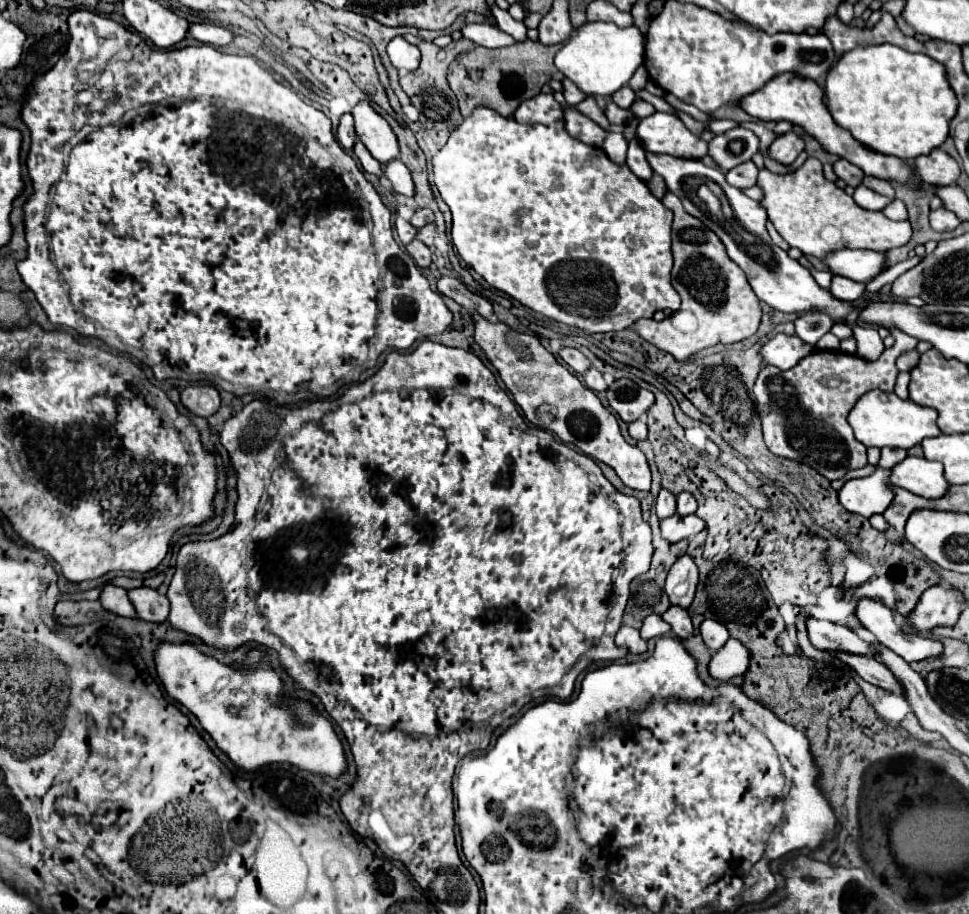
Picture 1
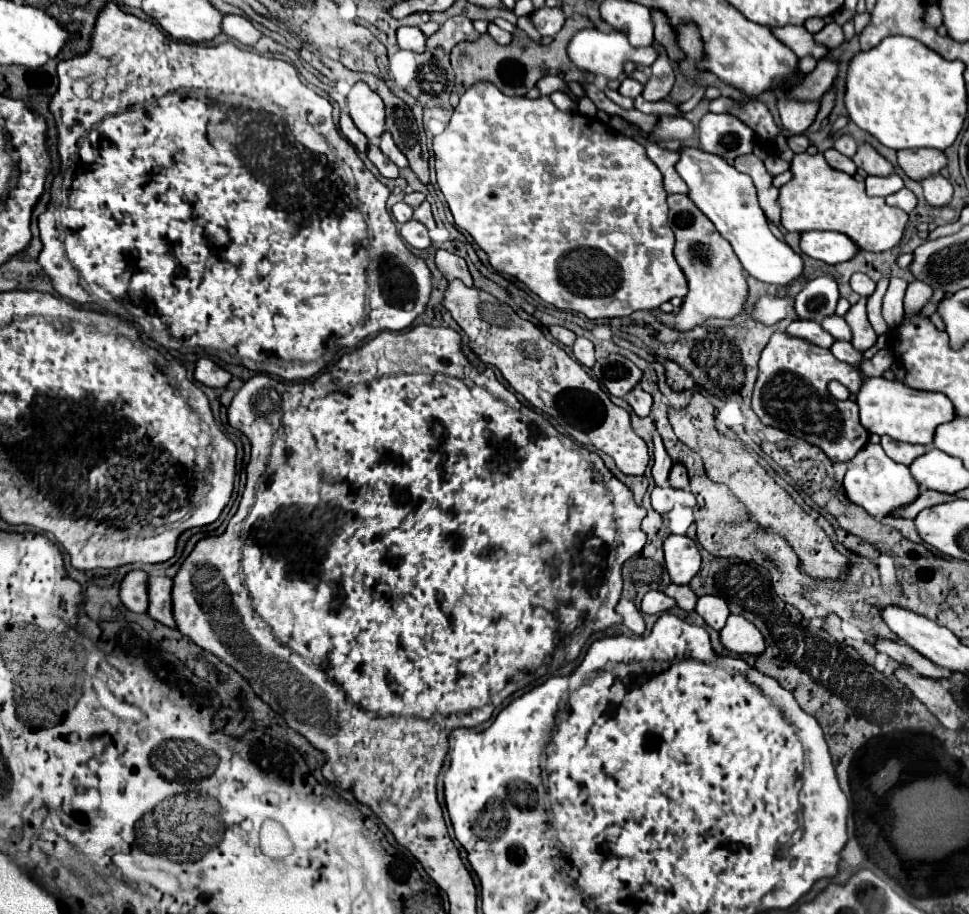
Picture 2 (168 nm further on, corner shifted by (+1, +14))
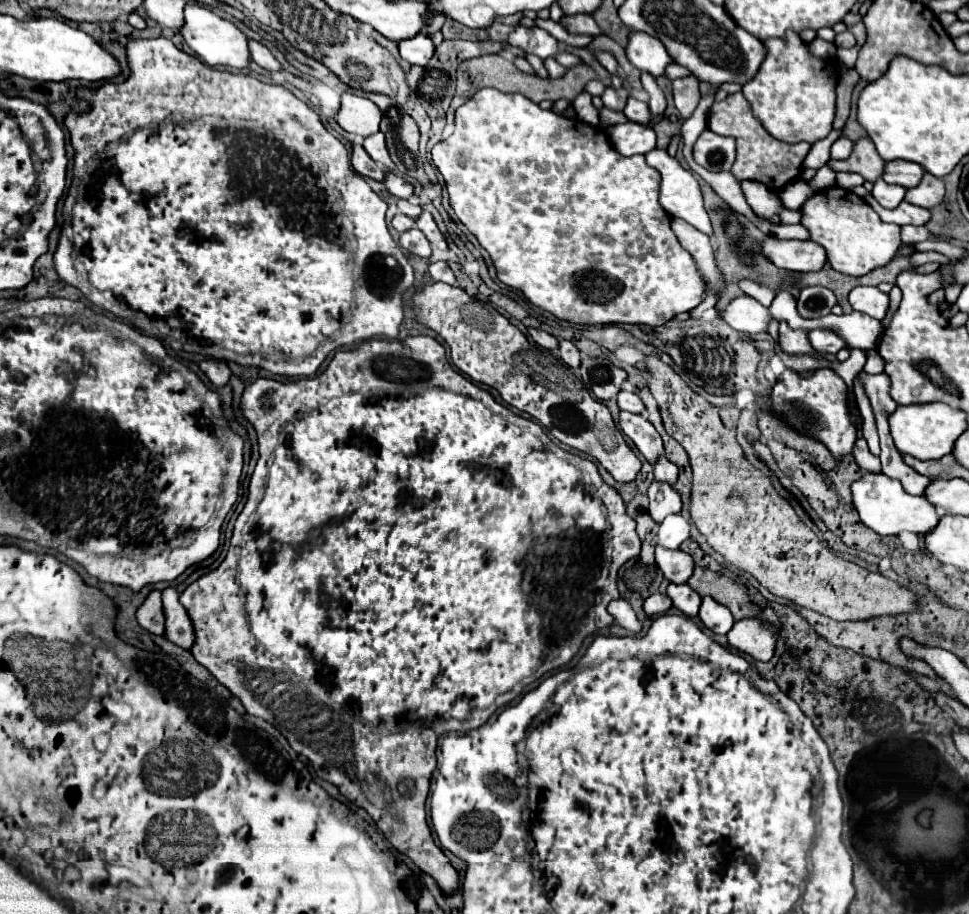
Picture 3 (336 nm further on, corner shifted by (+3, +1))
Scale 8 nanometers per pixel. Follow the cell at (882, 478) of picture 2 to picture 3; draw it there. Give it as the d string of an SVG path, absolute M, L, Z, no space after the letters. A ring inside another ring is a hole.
M863 472L863 476L851 484L851 496L853 496L853 506L859 512L861 522L881 536L899 534L901 530L925 534L939 520L935 506L931 506L923 496L907 494L901 482L895 482L893 478L887 478L885 474Z

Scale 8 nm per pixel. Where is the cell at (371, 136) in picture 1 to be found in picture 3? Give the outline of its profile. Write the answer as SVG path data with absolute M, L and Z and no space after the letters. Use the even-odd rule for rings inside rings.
M343 94L337 122L343 130L357 134L361 138L367 138L367 136L373 136L379 132L381 110L367 98Z

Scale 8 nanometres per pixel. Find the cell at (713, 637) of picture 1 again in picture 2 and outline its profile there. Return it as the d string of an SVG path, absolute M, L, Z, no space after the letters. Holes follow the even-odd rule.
M705 595L699 599L697 603L697 613L705 619L705 623L717 631L723 629L727 617L729 617L729 605L725 603L723 597L713 597L713 595Z

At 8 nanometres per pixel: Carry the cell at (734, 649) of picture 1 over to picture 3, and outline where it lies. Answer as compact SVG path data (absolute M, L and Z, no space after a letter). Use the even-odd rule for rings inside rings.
M739 620L727 634L729 646L749 654L753 660L769 662L775 650L775 628L761 620Z

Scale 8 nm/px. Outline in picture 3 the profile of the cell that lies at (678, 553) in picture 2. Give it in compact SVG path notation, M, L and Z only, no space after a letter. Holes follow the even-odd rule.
M657 546L655 562L665 578L673 584L687 584L687 580L693 576L693 558L681 550L667 550L663 546Z

